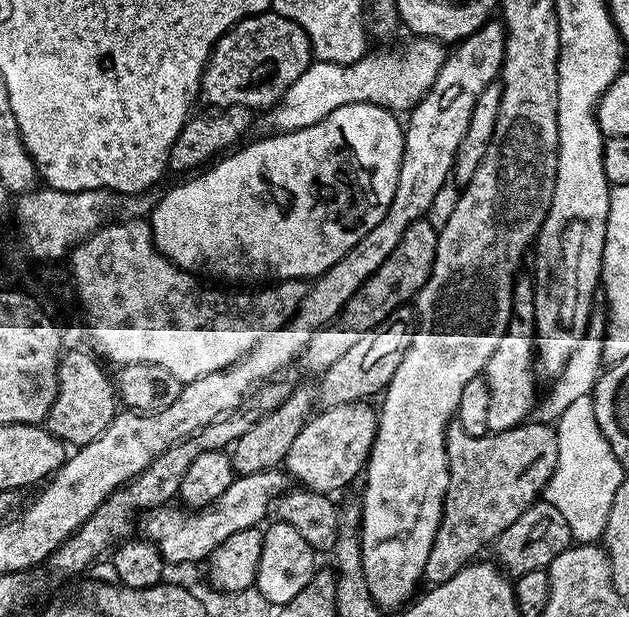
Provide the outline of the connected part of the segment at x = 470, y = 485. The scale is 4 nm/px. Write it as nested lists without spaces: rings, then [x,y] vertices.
[[[525,422],[517,428],[493,432],[483,436],[471,436],[460,429],[459,423],[448,425],[446,438],[446,458],[448,459],[448,489],[444,499],[444,509],[438,530],[434,534],[434,544],[430,546],[430,558],[426,558],[424,580],[429,585],[445,584],[454,574],[464,569],[465,564],[475,561],[484,547],[491,545],[518,519],[531,504],[541,499],[545,486],[554,474],[556,464],[562,458],[562,444],[556,437],[552,424]]]

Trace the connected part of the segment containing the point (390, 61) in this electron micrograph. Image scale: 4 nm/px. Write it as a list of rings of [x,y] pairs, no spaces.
[[[417,36],[408,38],[405,44],[397,48],[384,48],[381,52],[369,50],[353,64],[316,60],[270,110],[261,111],[255,117],[255,127],[261,128],[264,134],[297,132],[306,126],[314,126],[314,122],[326,118],[326,114],[351,104],[373,104],[388,109],[392,114],[407,113],[428,93],[434,78],[438,78],[445,55],[445,45],[439,40]]]

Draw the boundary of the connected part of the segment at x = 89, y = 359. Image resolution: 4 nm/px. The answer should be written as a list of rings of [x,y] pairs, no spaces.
[[[65,351],[60,358],[60,374],[58,394],[54,398],[54,406],[50,406],[46,427],[66,446],[73,449],[86,446],[110,426],[118,411],[116,385],[111,375],[104,373],[105,365],[91,351]]]

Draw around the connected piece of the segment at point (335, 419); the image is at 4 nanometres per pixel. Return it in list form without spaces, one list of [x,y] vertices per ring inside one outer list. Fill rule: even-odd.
[[[371,403],[343,404],[315,413],[302,426],[298,438],[290,445],[283,467],[287,475],[297,485],[310,492],[336,494],[339,488],[344,488],[352,479],[359,477],[365,471],[368,455],[376,437],[376,417],[378,415]]]

